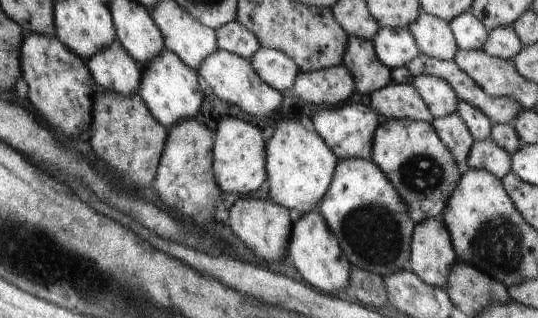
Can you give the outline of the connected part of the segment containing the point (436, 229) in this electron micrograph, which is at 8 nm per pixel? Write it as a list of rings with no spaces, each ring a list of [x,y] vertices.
[[[441,218],[415,225],[408,264],[430,286],[446,287],[446,277],[457,261],[450,233]]]

